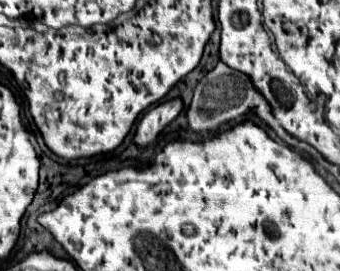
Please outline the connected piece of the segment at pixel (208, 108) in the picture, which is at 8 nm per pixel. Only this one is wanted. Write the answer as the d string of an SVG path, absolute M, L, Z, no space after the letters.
M219 61L215 65L215 69L211 69L197 83L191 107L187 111L187 119L189 119L189 127L193 131L203 133L203 131L215 131L221 123L229 121L229 119L235 119L235 117L243 115L245 111L255 111L275 133L281 129L279 121L271 113L271 105L267 103L267 99L263 99L263 95L259 95L259 91L255 91L255 85L251 83L251 77L243 75L243 73L231 69L231 67L225 67L225 63Z

